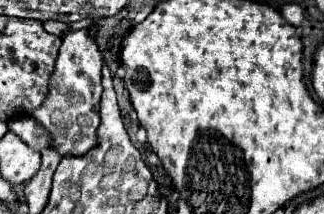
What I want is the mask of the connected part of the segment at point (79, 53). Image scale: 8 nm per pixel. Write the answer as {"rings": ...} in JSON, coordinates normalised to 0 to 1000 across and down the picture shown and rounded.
{"rings":[[[216,145],[191,173],[185,257],[173,322],[154,360],[148,444],[130,472],[123,509],[99,519],[93,547],[130,584],[154,631],[154,687],[173,696],[191,734],[247,734],[265,724],[296,678],[296,612],[309,584],[309,332],[321,276],[290,182],[272,173],[272,145]]]}

